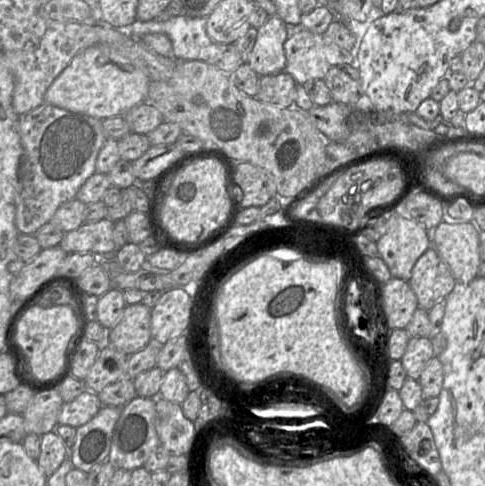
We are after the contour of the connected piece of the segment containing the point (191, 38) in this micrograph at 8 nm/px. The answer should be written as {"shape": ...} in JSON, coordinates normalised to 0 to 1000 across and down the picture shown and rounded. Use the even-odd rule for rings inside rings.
{"shape":[[[353,33],[340,45],[278,41],[258,62],[272,76],[301,70],[342,70],[355,88],[363,123],[412,123],[439,132],[447,91],[425,68],[425,35]]]}

